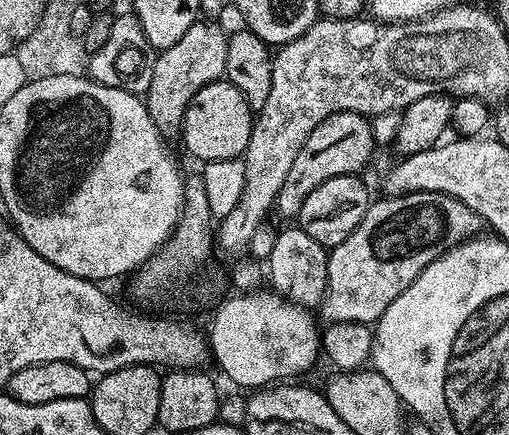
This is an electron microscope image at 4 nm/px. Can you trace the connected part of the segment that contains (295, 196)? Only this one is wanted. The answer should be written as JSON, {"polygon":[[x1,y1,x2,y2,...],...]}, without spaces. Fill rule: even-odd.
{"polygon":[[338,112,322,120,307,136,301,150,290,160,285,174,285,182,281,182,281,190,277,190,277,198,273,209,274,215,279,215,283,222,296,219,305,206,305,198,321,182,329,182,329,178,352,176,362,173,362,168,371,160,371,150,375,146,375,136,371,133,372,121,356,112]]}

